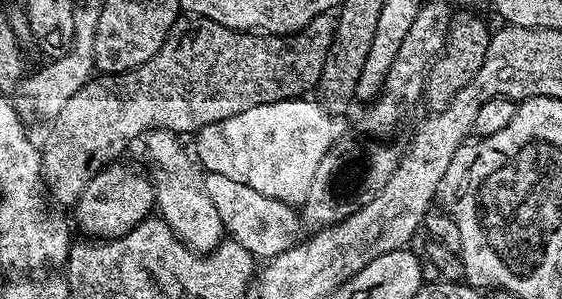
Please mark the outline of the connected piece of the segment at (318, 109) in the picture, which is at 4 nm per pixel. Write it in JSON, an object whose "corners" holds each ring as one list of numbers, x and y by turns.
{"corners":[[301,97,286,98,273,104,257,104,253,108,245,108,245,112,237,112,201,128,193,138,193,154,198,165,208,174,229,176,229,180,237,180,237,184,254,188,261,192,261,196,269,196,296,208,302,207,313,185,313,172,317,172,317,164,321,164,321,156,325,156,332,144,348,133,342,117,329,114,322,105,314,106,307,101,306,97]]}

